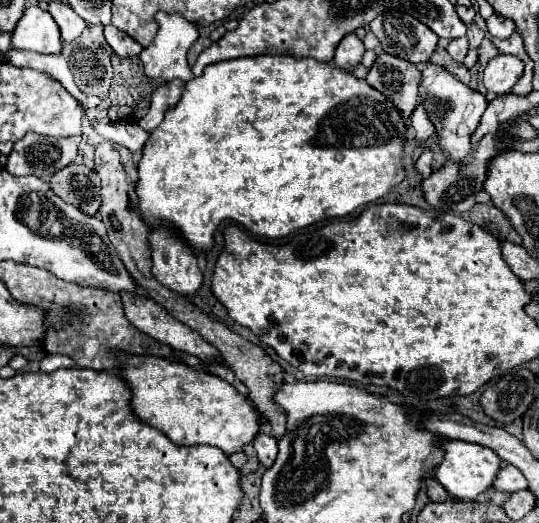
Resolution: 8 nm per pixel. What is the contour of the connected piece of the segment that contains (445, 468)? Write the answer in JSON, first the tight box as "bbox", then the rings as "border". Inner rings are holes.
{"bbox":[434,440,502,500],"border":[[[448,440],[444,444],[446,456],[440,462],[440,466],[434,472],[434,478],[456,498],[460,500],[476,500],[478,494],[486,492],[492,488],[498,470],[502,468],[502,460],[500,456],[496,456],[490,448],[484,448],[480,444],[472,444],[472,442],[464,442],[464,440]]]}

